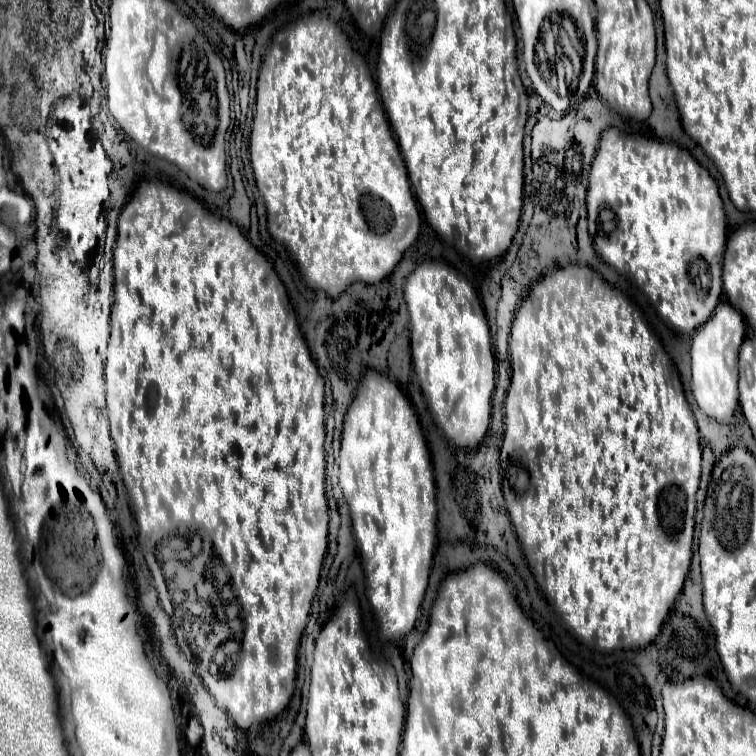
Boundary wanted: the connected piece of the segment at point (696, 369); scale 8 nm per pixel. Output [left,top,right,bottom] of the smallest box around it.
[691,303,745,423]

